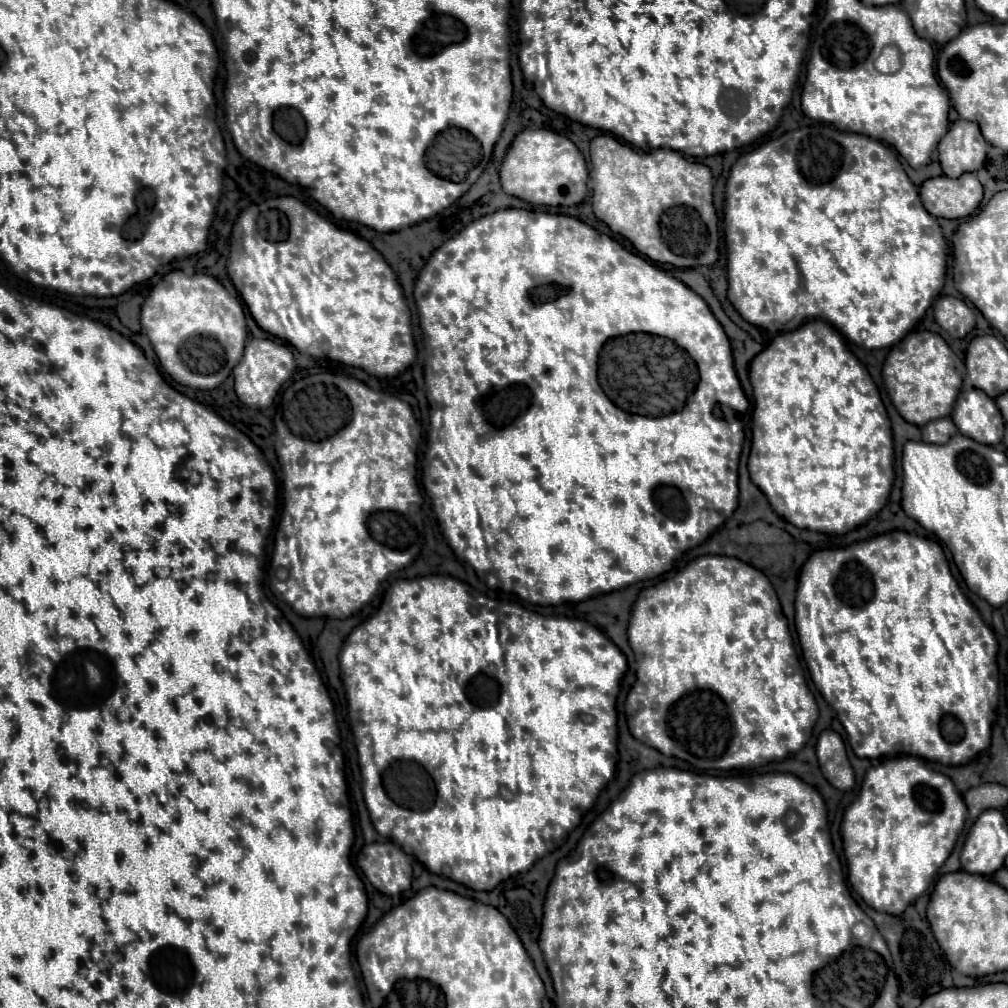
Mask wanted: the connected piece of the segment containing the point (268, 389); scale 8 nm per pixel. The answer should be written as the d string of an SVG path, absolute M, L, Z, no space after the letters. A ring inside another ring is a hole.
M250 339L244 347L244 355L238 365L232 369L234 375L234 389L238 399L254 409L266 409L272 405L278 389L294 371L294 355L292 351L278 341L272 339Z

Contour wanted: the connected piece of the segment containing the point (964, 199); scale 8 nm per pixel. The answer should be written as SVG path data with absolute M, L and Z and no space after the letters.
M964 173L956 179L940 175L922 183L920 199L934 217L966 217L980 205L982 185L974 173Z

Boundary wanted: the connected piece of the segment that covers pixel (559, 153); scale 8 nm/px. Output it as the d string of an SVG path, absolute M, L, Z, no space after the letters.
M524 129L520 131L506 151L500 165L502 189L534 205L570 207L586 197L588 167L578 147L564 135L550 129Z

